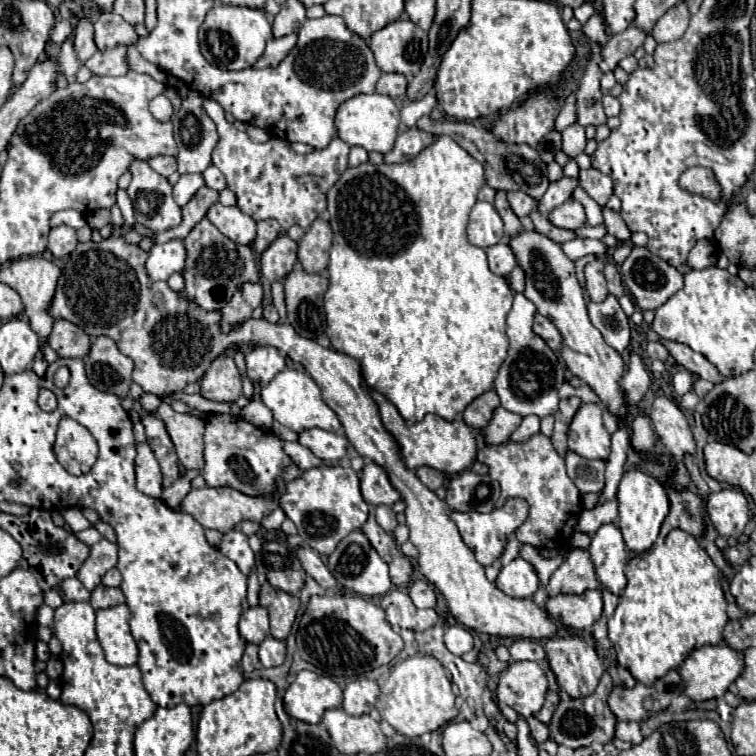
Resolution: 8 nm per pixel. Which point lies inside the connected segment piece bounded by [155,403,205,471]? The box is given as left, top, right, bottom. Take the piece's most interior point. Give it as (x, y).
(186, 432)

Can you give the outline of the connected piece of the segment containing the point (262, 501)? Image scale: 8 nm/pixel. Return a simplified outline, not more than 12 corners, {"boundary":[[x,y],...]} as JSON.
{"boundary":[[287,481],[275,497],[243,497],[235,489],[191,489],[175,507],[205,529],[227,533],[241,521],[261,523],[277,507]]}

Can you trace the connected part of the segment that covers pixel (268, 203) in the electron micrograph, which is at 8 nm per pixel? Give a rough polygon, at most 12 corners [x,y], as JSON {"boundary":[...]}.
{"boundary":[[217,101],[213,165],[241,213],[307,229],[347,169],[333,139],[297,155],[253,143]]}

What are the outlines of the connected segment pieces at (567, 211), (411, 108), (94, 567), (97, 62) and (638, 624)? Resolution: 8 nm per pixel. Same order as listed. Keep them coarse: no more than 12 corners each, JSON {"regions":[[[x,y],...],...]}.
{"regions":[[[567,199],[547,215],[553,225],[575,231],[585,225],[585,209]],[[435,93],[401,110],[400,128],[415,126],[437,107]],[[101,539],[79,569],[87,591],[117,565],[117,545]],[[127,47],[97,51],[85,63],[91,73],[125,75]],[[673,529],[631,559],[613,647],[653,685],[721,643],[721,571]]]}

